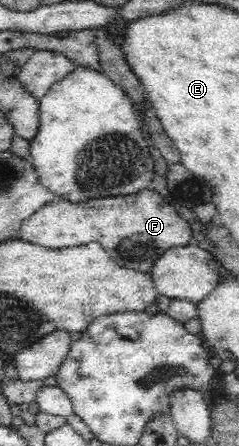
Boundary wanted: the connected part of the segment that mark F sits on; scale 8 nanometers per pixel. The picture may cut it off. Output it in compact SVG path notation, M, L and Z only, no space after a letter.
M147 188L127 196L97 197L78 203L60 199L57 204L45 204L22 222L17 235L19 239L45 246L45 248L69 248L73 244L99 242L107 250L107 254L113 258L115 264L121 264L123 268L149 273L154 262L167 249L194 243L191 233L191 227L179 215L178 207L156 191Z

